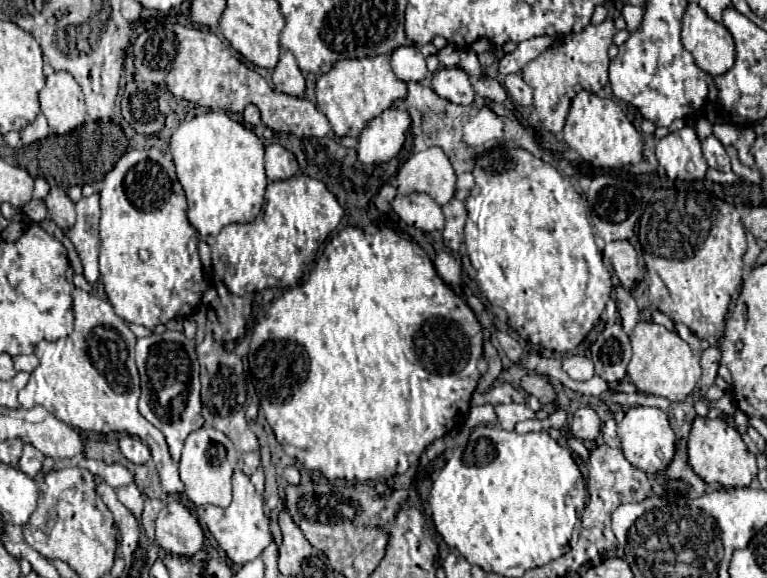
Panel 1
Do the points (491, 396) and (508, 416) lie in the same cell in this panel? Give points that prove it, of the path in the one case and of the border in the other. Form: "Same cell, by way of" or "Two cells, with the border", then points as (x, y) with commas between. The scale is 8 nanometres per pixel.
Two cells, with the border (495, 406), (509, 403), (522, 403), (524, 400)

